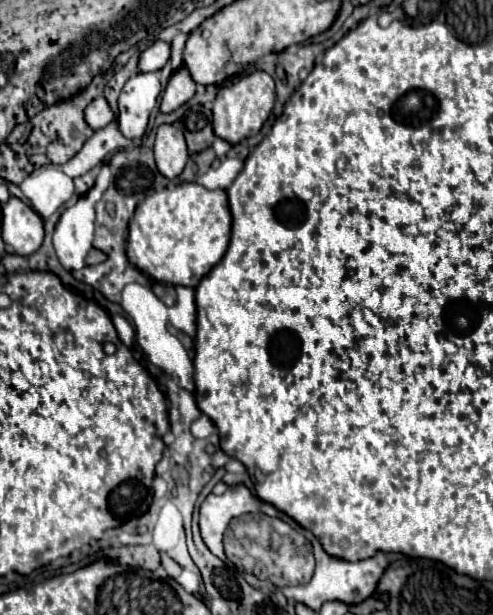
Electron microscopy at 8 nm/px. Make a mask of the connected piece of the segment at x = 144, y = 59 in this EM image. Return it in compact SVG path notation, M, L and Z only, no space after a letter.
M156 40L152 46L148 46L138 60L138 70L140 72L156 72L160 68L164 68L164 64L170 58L170 44Z

